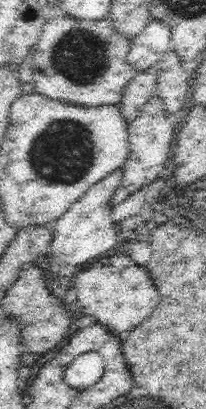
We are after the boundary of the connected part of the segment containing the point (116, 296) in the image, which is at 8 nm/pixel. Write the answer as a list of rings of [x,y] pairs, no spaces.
[[[129,251],[114,256],[105,254],[105,258],[100,260],[92,259],[91,266],[73,275],[73,286],[83,306],[83,314],[95,316],[97,321],[104,322],[122,335],[126,335],[127,330],[131,330],[135,324],[143,322],[161,300],[155,284],[150,270],[137,264]]]

